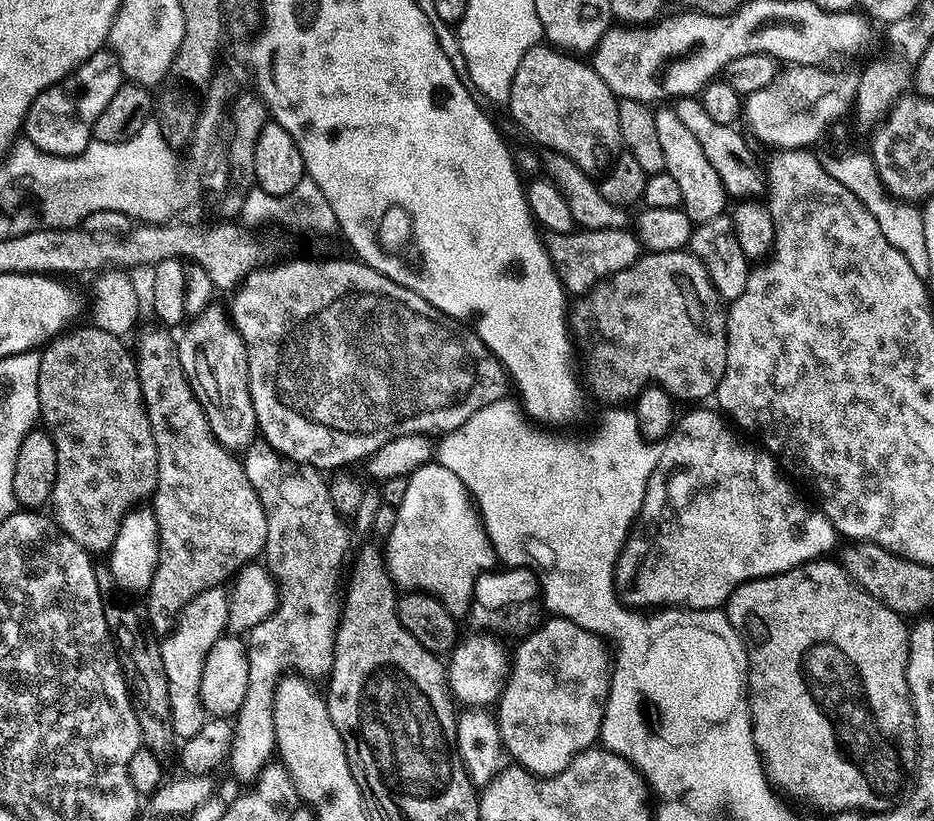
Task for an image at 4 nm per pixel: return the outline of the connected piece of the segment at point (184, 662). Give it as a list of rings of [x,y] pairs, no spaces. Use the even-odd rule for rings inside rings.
[[[223,587],[211,588],[185,606],[176,622],[176,627],[160,640],[162,662],[166,666],[166,678],[170,686],[172,707],[172,730],[177,737],[187,738],[202,730],[206,713],[202,706],[202,666],[206,666],[206,654],[210,646],[225,635],[228,627],[229,593]]]

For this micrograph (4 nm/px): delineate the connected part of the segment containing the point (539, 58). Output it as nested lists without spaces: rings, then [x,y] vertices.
[[[544,42],[527,48],[522,52],[518,70],[514,70],[506,108],[512,111],[513,118],[524,127],[530,139],[548,148],[544,150],[563,152],[583,172],[596,174],[611,165],[621,147],[618,97],[602,82],[591,63],[583,64],[580,60],[583,59]]]

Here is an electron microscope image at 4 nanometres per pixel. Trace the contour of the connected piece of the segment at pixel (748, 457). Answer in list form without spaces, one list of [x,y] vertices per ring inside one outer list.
[[[708,406],[695,407],[698,409],[688,413],[685,417],[683,415],[674,429],[675,434],[667,437],[658,466],[653,470],[648,483],[648,490],[640,515],[631,529],[628,541],[624,544],[624,549],[620,552],[620,558],[616,563],[616,590],[620,593],[621,600],[640,610],[648,610],[653,606],[697,608],[698,610],[723,609],[728,603],[730,594],[734,594],[734,590],[738,586],[763,576],[773,576],[779,572],[785,572],[798,567],[799,564],[809,564],[811,560],[827,557],[831,553],[828,551],[835,546],[836,540],[838,541],[836,527],[824,517],[824,513],[815,507],[812,507],[813,509],[808,508],[807,502],[788,485],[790,483],[789,477],[777,464],[775,456],[767,450],[761,450],[759,447],[756,447],[757,449],[751,448],[750,445],[743,444],[735,436],[737,433],[730,427],[729,421],[719,411],[713,410],[711,412],[710,409],[704,407]]]

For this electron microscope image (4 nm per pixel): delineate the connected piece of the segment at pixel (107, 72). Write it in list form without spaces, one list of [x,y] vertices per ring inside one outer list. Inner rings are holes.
[[[111,50],[96,52],[86,62],[76,67],[66,78],[51,84],[30,106],[24,119],[23,135],[38,150],[49,152],[55,156],[78,156],[86,146],[92,143],[94,122],[98,122],[98,114],[106,110],[110,98],[118,94],[120,85],[125,83],[124,71],[116,53]]]

